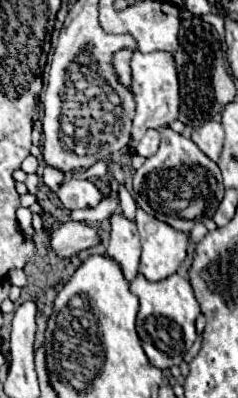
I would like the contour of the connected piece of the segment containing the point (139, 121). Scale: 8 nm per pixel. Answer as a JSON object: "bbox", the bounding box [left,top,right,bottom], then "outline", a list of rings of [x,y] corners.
{"bbox":[129,51,179,155],"outline":[[[163,51],[157,53],[135,53],[131,59],[133,69],[133,97],[135,97],[135,117],[133,117],[133,129],[131,129],[131,143],[129,143],[129,155],[135,155],[137,141],[145,135],[147,129],[165,127],[171,121],[177,119],[179,111],[179,83],[177,83],[177,71],[173,55],[165,55]]]}

